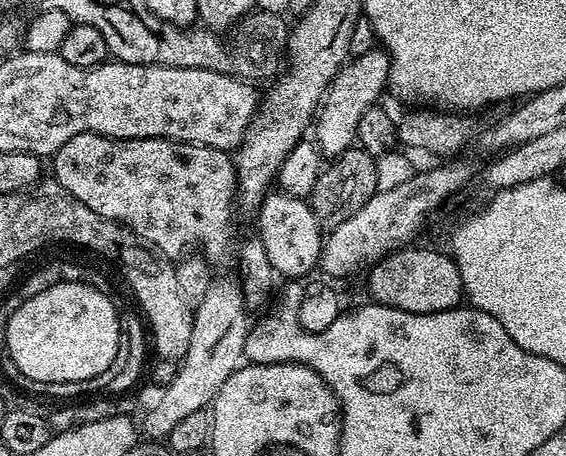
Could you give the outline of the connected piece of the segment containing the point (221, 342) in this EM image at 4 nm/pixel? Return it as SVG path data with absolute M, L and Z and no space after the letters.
M215 280L208 287L208 295L196 306L191 345L182 357L176 379L161 390L158 406L140 421L140 429L147 438L169 438L172 427L192 411L207 408L215 395L224 387L224 379L243 364L246 357L246 340L250 334L251 318L246 318L248 306L242 295L241 284L234 281Z

